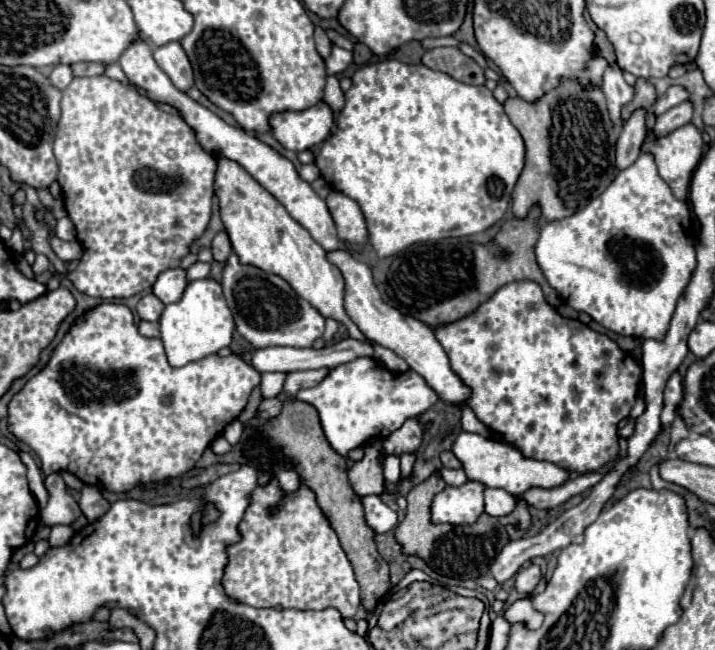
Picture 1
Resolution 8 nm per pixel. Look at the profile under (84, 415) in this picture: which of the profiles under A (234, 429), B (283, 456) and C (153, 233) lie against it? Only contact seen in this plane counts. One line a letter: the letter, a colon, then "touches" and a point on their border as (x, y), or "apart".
A: touches (228, 424)
B: touches (200, 458)
C: touches (111, 300)

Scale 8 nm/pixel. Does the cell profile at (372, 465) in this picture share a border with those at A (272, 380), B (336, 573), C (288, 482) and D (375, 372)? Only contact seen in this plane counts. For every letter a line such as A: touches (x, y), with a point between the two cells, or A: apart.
A: apart
B: apart
C: apart
D: touches (370, 440)

